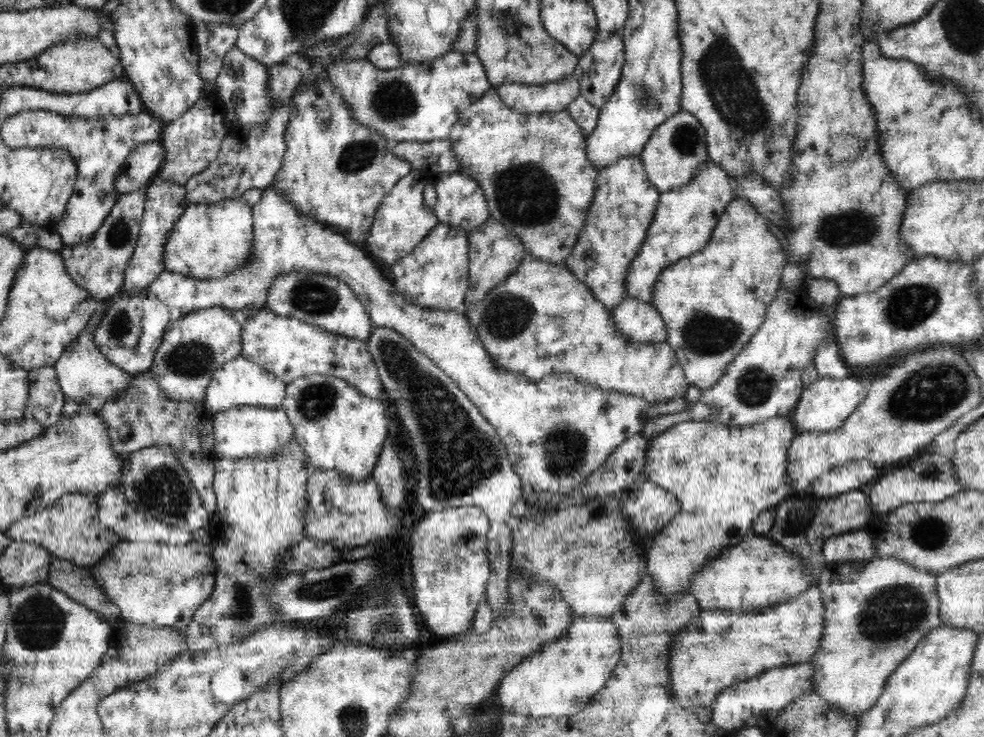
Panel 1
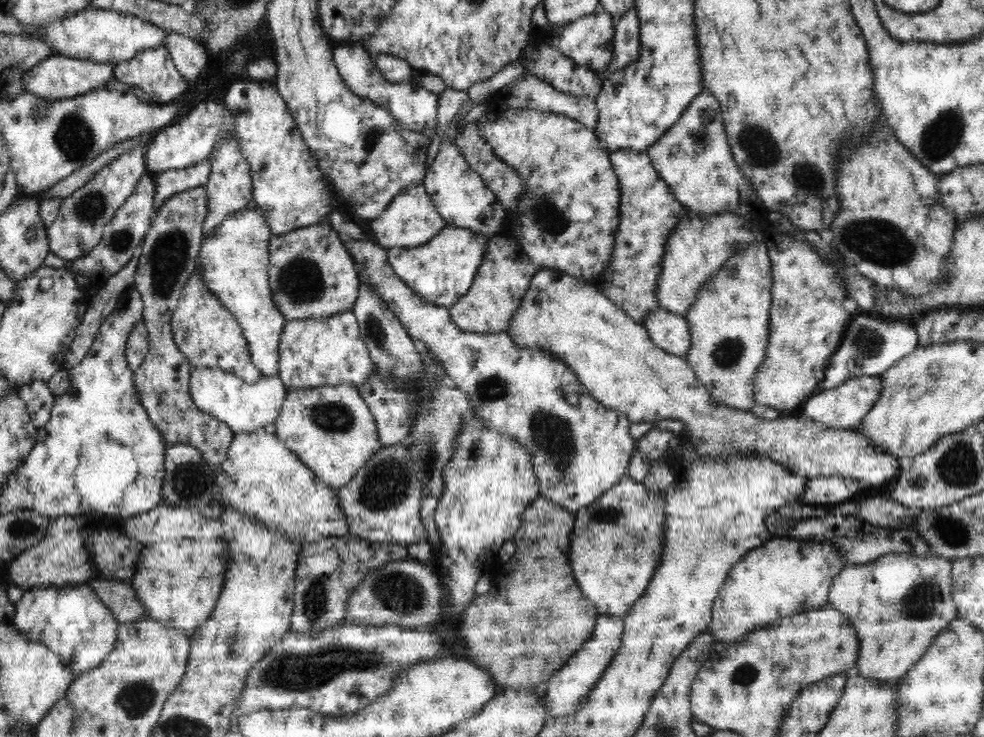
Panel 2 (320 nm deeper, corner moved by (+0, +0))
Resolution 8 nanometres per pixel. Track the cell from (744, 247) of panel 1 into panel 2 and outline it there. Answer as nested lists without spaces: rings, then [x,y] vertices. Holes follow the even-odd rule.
[[[764,242],[751,244],[747,249],[738,251],[721,271],[718,271],[709,283],[698,293],[694,308],[686,314],[686,320],[692,333],[692,346],[686,356],[694,369],[696,377],[704,382],[715,401],[736,409],[750,410],[755,401],[753,382],[766,358],[770,341],[770,308],[772,271],[770,257]]]

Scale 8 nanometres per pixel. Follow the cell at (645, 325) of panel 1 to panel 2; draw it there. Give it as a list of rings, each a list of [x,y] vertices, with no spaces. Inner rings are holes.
[[[664,308],[650,314],[644,322],[650,341],[658,348],[686,358],[692,346],[692,333],[685,317],[670,313]]]

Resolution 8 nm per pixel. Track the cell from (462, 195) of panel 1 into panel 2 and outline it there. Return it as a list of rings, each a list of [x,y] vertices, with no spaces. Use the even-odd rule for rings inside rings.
[[[448,87],[439,95],[438,118],[436,118],[436,132],[440,139],[439,149],[427,168],[423,185],[425,192],[431,196],[437,211],[447,222],[448,227],[468,228],[492,237],[498,233],[504,224],[504,209],[498,203],[494,192],[490,191],[482,182],[481,176],[468,164],[459,150],[455,139],[448,135],[448,129],[458,112],[460,104],[469,99],[466,90],[452,90]]]

